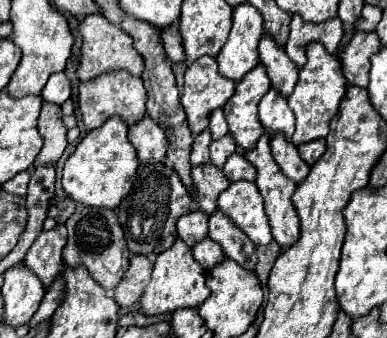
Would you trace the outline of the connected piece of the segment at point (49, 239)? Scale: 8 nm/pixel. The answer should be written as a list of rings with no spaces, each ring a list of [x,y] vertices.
[[[56,225],[52,231],[42,231],[26,253],[24,263],[42,281],[44,289],[48,289],[56,281],[58,273],[64,267],[62,261],[64,245],[66,245],[66,227]]]

